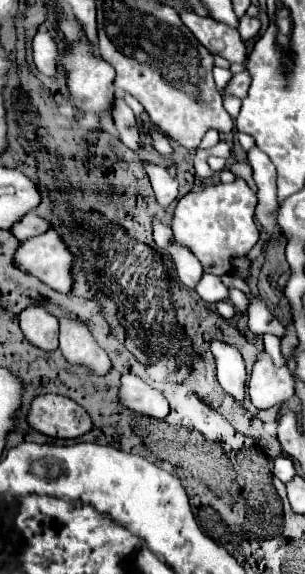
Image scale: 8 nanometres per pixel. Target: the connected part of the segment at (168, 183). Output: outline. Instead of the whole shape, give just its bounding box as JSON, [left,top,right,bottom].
[146,166,178,208]

